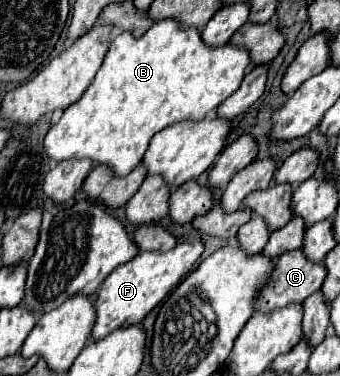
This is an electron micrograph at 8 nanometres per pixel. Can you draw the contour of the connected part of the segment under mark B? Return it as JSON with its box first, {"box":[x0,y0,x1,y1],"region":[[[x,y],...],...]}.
{"box":[45,18,251,176],"region":[[[175,18],[155,22],[153,28],[139,38],[135,38],[131,32],[121,32],[111,42],[105,62],[95,74],[91,86],[63,112],[61,120],[49,128],[45,136],[45,150],[53,160],[91,158],[95,164],[109,164],[115,174],[125,176],[141,164],[151,138],[159,130],[187,118],[203,120],[241,86],[249,66],[251,58],[247,48],[233,44],[207,46],[197,28],[183,26]]]}

